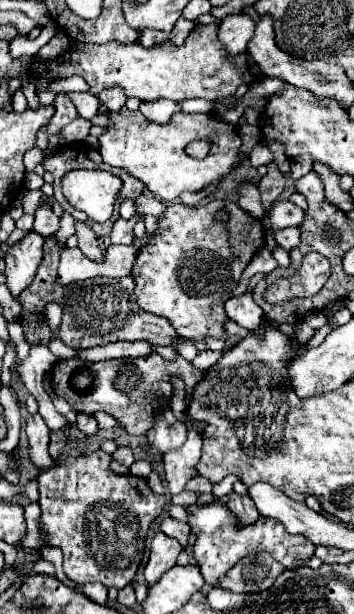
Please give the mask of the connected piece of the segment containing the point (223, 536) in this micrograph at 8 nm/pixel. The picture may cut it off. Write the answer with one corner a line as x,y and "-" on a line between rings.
210,503
210,505
190,505
190,529
198,535
194,543
194,559
206,579
208,585
216,585
220,577
224,577
240,559
250,553
270,553
284,569
298,569
308,563
314,555
314,547
304,535
292,535
280,525
276,519
260,517
252,525
240,525
238,519
228,511
224,503

